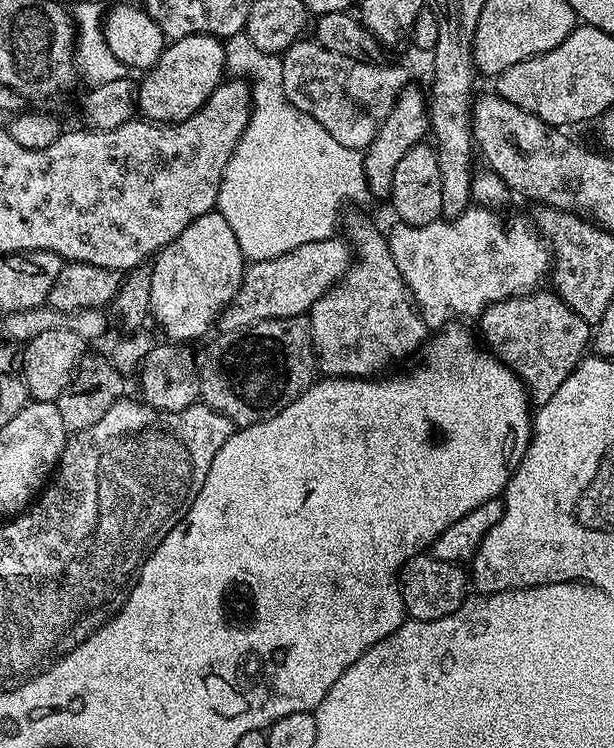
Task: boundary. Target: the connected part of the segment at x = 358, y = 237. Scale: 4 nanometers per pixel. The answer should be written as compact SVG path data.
M364 216L357 220L347 220L342 224L342 236L350 245L354 259L348 273L314 304L306 319L308 328L312 331L312 349L316 351L316 363L325 377L376 378L389 371L388 364L406 359L411 352L419 353L422 345L429 339L430 328L420 315L402 274L398 274L398 266L388 249L387 235L383 231L380 233L379 226Z

